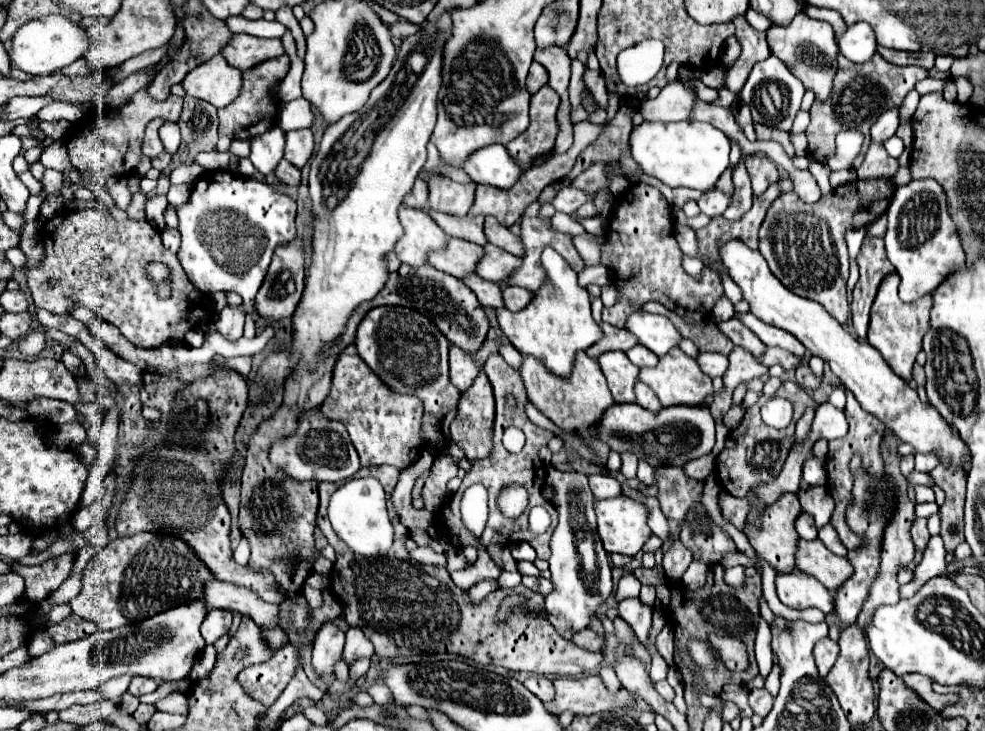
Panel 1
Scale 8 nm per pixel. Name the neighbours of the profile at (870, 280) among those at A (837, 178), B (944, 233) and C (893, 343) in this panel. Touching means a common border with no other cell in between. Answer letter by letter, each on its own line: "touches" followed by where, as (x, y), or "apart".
A: apart
B: touches (887, 255)
C: touches (873, 302)

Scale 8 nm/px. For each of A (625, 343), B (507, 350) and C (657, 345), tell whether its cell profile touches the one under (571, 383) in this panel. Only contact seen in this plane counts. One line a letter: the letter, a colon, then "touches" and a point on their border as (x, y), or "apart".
A: touches (589, 355)
B: touches (521, 361)
C: apart

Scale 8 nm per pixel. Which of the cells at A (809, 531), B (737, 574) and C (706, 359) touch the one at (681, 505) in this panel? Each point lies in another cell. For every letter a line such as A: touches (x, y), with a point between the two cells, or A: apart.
A: apart
B: apart
C: apart

